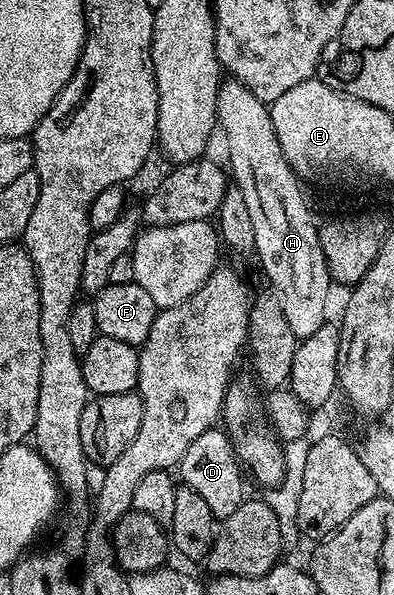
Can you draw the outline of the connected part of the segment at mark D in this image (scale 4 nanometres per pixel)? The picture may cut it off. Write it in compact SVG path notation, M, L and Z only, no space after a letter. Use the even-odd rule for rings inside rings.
M221 427L209 428L207 432L200 434L200 438L196 438L196 442L192 442L192 446L188 446L180 471L182 471L181 483L196 490L196 494L200 494L204 502L208 502L208 510L212 510L215 520L219 522L236 514L236 510L244 502L244 495L242 496L244 469L238 459L238 453L234 450L233 440Z

